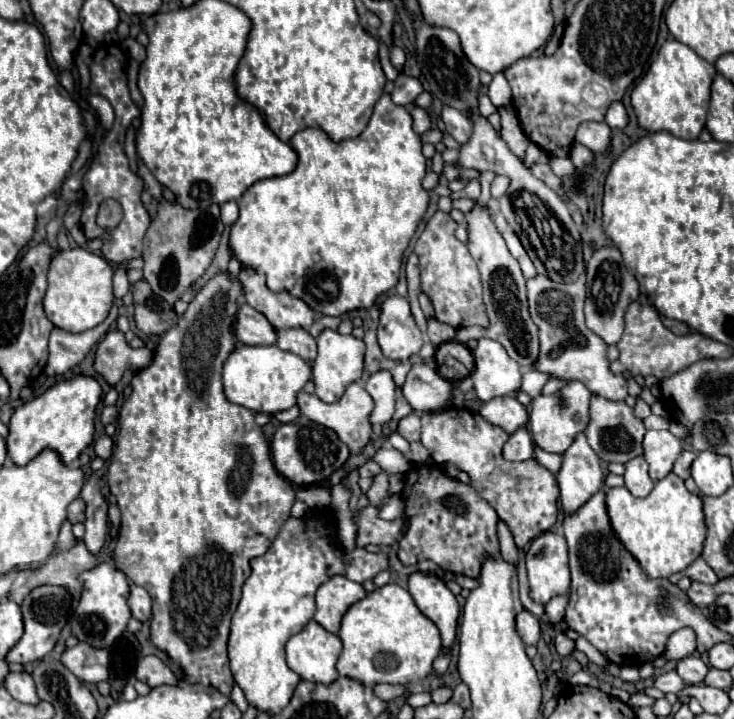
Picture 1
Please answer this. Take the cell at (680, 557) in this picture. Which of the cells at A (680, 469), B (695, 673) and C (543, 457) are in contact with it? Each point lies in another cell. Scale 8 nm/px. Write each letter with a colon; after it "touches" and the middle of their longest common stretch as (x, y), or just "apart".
A: touches (678, 475)
B: apart
C: apart

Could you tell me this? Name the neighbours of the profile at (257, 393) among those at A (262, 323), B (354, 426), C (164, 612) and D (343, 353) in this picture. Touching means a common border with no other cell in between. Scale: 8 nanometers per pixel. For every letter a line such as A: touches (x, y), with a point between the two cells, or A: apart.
A: touches (256, 345)
B: touches (297, 395)
C: touches (223, 387)
D: touches (311, 371)

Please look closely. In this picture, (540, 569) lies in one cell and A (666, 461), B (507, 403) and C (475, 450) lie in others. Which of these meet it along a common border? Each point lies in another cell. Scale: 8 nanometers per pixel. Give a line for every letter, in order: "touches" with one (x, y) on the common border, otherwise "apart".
A: apart
B: apart
C: touches (536, 537)

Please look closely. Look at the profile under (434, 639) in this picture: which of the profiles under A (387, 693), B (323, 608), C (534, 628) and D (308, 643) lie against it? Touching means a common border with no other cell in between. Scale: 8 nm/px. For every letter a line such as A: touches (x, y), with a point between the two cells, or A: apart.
A: touches (390, 683)
B: touches (346, 611)
C: apart
D: touches (339, 655)

